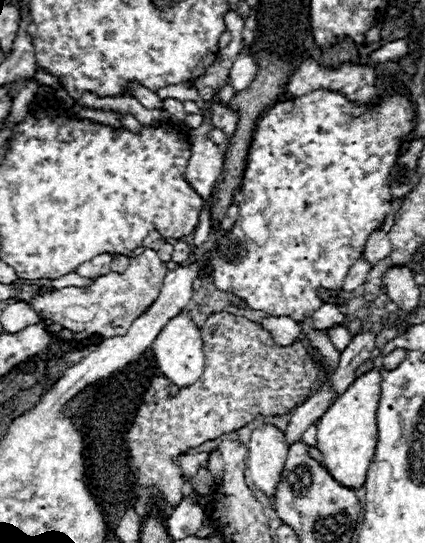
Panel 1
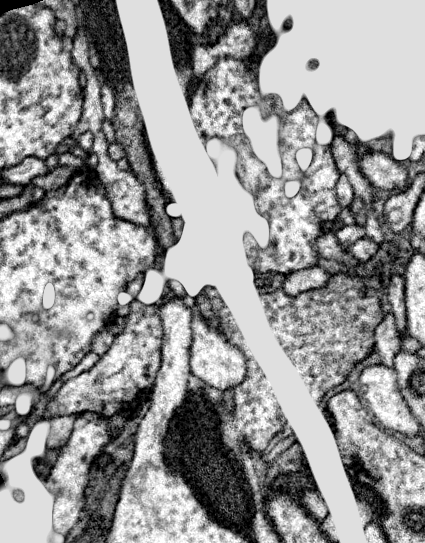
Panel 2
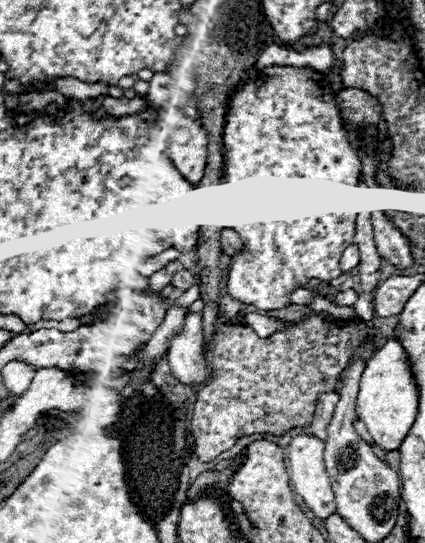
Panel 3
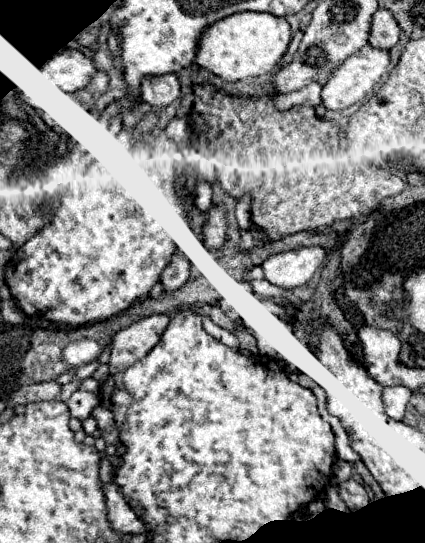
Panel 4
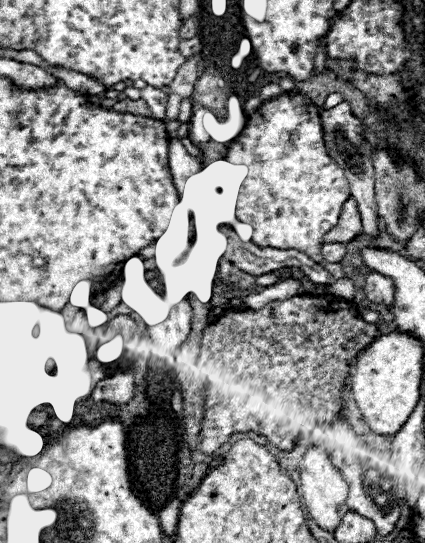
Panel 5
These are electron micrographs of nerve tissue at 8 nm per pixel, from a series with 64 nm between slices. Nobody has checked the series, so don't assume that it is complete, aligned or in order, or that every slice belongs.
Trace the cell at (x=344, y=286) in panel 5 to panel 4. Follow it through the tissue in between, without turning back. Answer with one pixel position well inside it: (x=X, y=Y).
(x=178, y=129)

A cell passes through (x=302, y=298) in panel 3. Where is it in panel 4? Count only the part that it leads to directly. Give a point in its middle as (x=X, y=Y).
(x=205, y=192)

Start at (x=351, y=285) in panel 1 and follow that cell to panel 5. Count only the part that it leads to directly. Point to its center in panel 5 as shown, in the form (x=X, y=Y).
(x=334, y=253)

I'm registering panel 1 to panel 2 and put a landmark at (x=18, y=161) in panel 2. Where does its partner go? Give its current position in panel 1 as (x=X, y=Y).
(x=128, y=74)

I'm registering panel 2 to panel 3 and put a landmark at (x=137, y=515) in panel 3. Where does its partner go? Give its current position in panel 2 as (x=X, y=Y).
(x=223, y=526)

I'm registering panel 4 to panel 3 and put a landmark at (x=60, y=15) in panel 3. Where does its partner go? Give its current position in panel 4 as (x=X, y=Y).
(x=55, y=529)

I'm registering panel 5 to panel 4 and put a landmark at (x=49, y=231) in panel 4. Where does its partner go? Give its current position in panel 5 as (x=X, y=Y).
(x=323, y=145)

